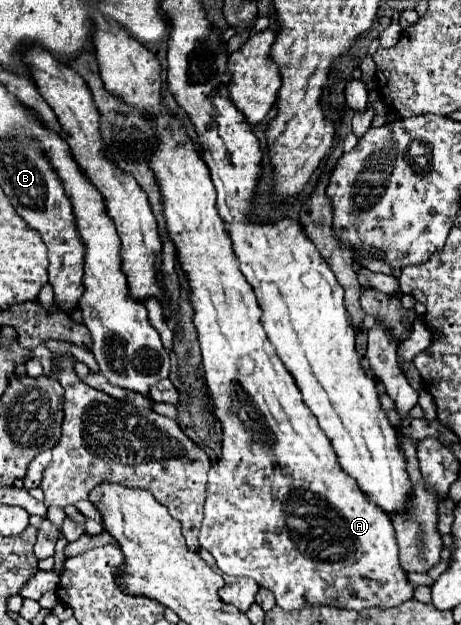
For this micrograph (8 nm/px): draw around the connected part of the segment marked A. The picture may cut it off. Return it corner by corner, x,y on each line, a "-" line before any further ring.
94,17
94,45
104,87
120,95
126,103
152,115
160,147
152,155
152,171
160,183
164,217
170,239
176,245
180,265
188,275
190,301
194,307
194,325
202,349
202,365
206,385
214,403
214,415
222,425
222,457
210,467
206,483
204,521
200,529
200,547
208,549
216,565
226,575
250,577
260,587
274,593
276,605
282,609
304,609
316,605
334,605
346,609
396,607
412,599
406,573
398,563
398,545
394,539
392,519
364,497
358,483
340,467
332,443
304,403
296,381
282,365
276,349
266,337
260,323
260,305
250,283
240,271
240,263
232,251
224,221
216,209
216,189
210,179
208,165
194,151
184,129
174,121
170,111
162,107
160,97
160,63
152,51
130,37
116,23

